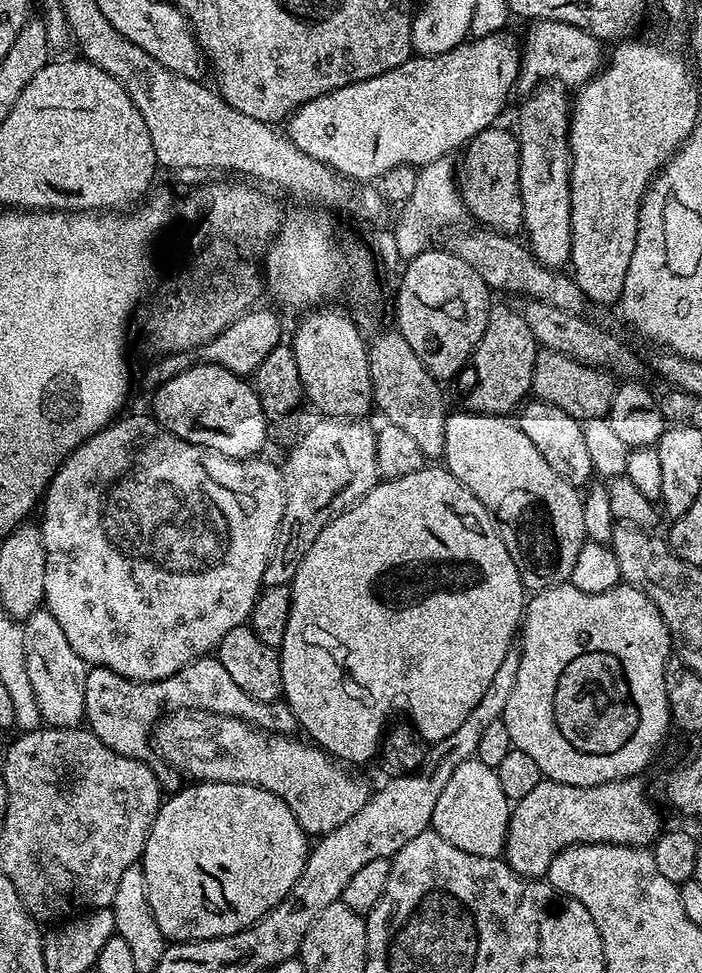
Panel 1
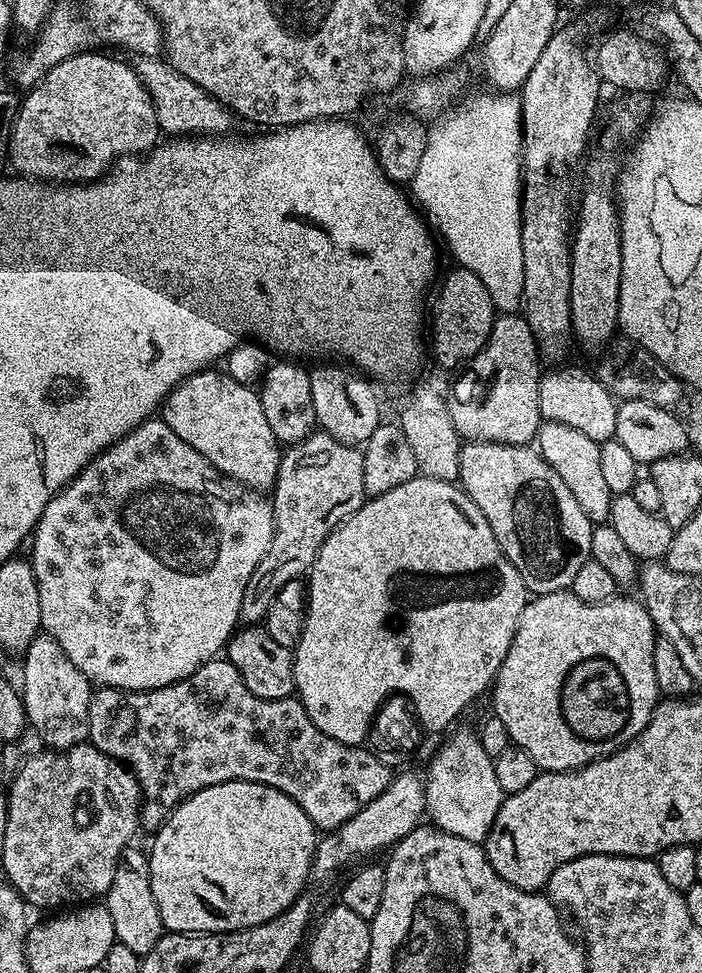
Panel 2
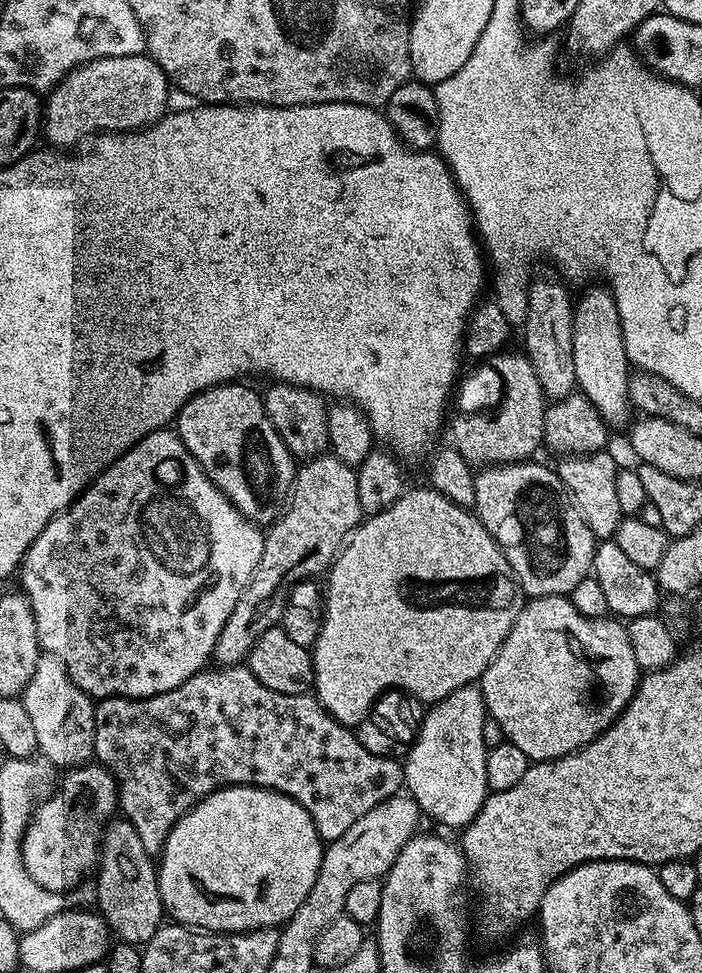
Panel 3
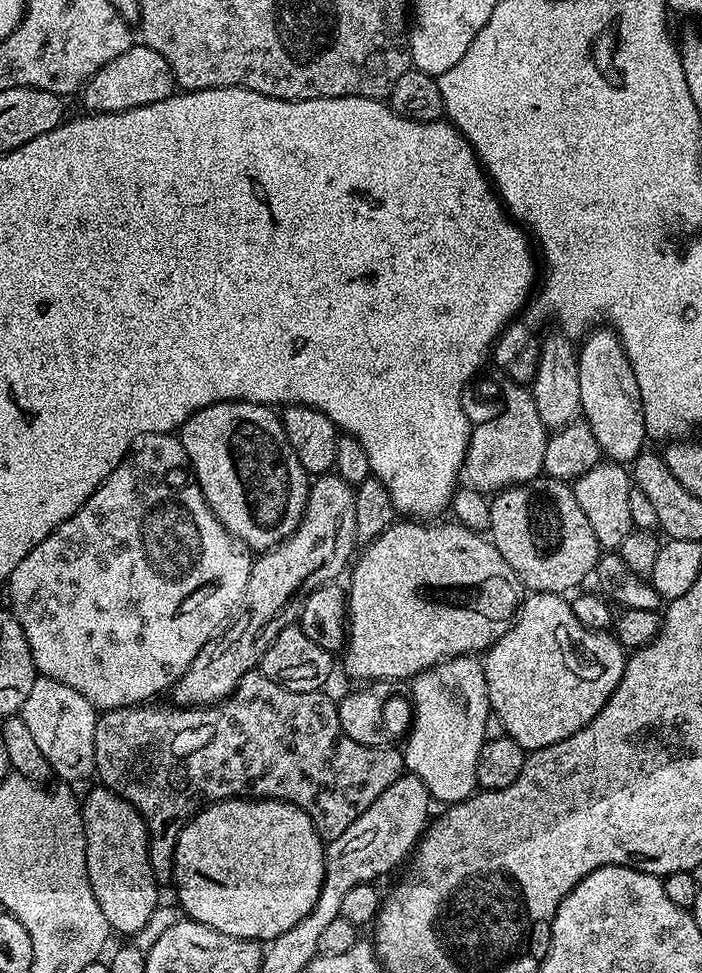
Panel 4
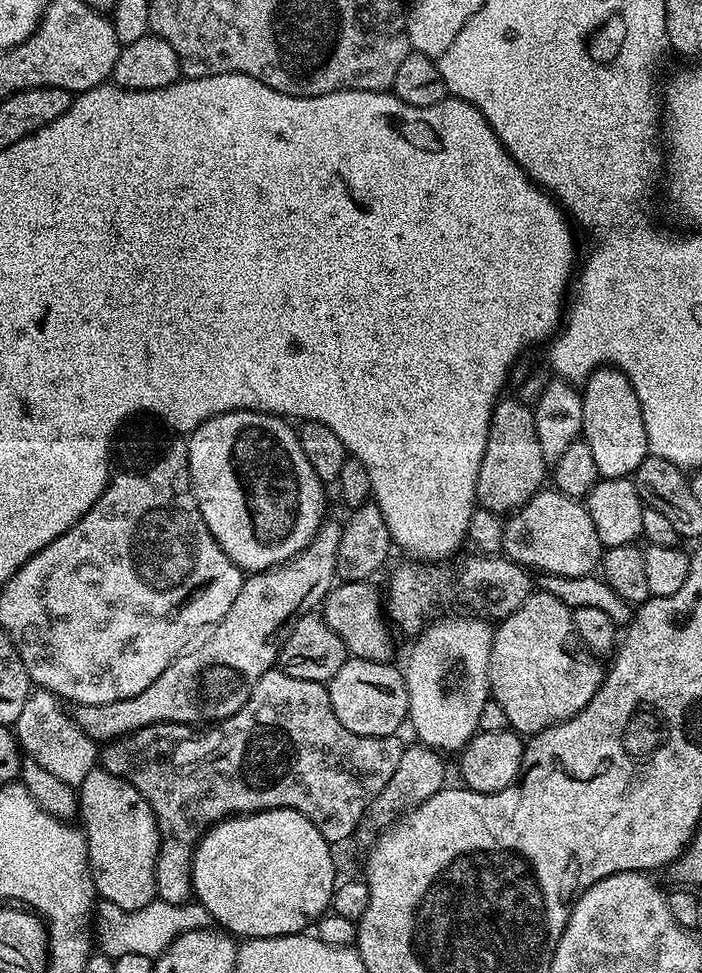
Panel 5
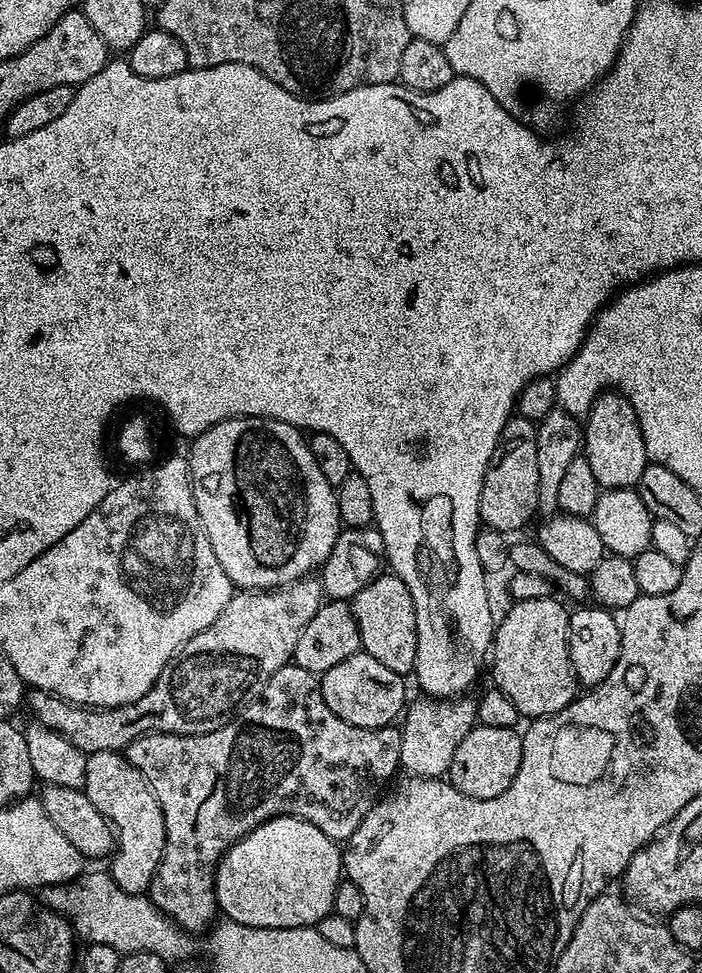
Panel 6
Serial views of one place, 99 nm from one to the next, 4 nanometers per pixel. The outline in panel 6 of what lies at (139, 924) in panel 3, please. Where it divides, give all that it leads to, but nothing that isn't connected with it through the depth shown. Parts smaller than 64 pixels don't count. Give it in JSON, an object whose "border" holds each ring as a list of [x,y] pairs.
{"border":[[[120,752],[87,753],[83,791],[111,824],[116,847],[110,857],[110,874],[122,890],[135,896],[147,893],[162,862],[166,846],[164,811],[150,782]]]}

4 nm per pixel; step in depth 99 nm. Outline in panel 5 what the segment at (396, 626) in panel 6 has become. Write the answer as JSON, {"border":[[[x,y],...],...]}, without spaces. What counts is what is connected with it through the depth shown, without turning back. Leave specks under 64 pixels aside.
{"border":[[[367,580],[340,582],[333,587],[324,599],[322,615],[324,621],[342,638],[349,657],[358,660],[377,660],[378,663],[389,663],[392,657],[393,629],[382,611],[382,592],[374,583]]]}

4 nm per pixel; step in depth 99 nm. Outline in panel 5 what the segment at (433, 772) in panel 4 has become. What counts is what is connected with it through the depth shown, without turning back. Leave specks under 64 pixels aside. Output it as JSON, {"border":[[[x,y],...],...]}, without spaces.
{"border":[[[475,614],[460,615],[464,616],[433,619],[415,637],[408,665],[402,668],[409,694],[407,719],[420,739],[417,741],[440,754],[456,754],[468,745],[478,731],[482,706],[490,699],[488,663],[493,625]]]}

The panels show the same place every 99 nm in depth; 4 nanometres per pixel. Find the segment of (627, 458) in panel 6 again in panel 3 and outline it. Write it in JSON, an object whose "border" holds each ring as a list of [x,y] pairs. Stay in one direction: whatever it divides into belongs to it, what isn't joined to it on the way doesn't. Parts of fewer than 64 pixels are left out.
{"border":[[[588,288],[578,296],[572,314],[572,341],[577,389],[590,398],[590,402],[594,402],[598,414],[608,423],[609,429],[616,430],[624,423],[627,425],[628,415],[633,415],[634,412],[632,401],[628,399],[630,365],[624,345],[622,322],[611,288]]]}

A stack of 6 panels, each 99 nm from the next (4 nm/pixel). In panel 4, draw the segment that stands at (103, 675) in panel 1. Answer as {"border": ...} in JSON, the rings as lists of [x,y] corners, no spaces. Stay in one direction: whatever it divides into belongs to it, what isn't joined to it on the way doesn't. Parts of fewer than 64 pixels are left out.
{"border":[[[259,670],[247,672],[238,682],[238,686],[229,694],[226,699],[218,704],[210,704],[198,708],[182,708],[179,706],[167,706],[168,708],[148,708],[152,706],[133,706],[130,708],[110,708],[107,709],[97,719],[94,730],[94,762],[96,763],[95,775],[100,776],[99,783],[105,788],[109,788],[114,794],[118,794],[123,800],[128,800],[138,810],[138,814],[148,825],[148,853],[150,854],[150,866],[156,871],[156,883],[164,886],[168,880],[173,879],[172,859],[176,853],[176,839],[180,837],[180,832],[185,824],[205,807],[206,802],[218,800],[235,800],[237,798],[259,798],[262,800],[287,800],[289,804],[298,806],[311,818],[316,827],[316,832],[320,839],[327,842],[334,838],[342,838],[350,826],[361,814],[366,811],[386,790],[386,786],[393,784],[399,776],[405,775],[404,754],[399,747],[383,746],[371,748],[365,744],[354,742],[346,730],[342,730],[340,721],[340,710],[335,699],[331,700],[327,696],[327,691],[318,692],[295,692],[286,690],[278,682],[266,678]]]}

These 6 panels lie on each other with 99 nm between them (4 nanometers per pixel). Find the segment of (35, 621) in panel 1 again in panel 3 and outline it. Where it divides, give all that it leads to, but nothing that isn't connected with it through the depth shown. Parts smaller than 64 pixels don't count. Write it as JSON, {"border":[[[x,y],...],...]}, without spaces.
{"border":[[[41,655],[30,682],[24,687],[22,699],[38,737],[39,755],[46,757],[60,770],[79,768],[93,759],[96,704],[93,697],[87,696],[72,681],[58,657]]]}

